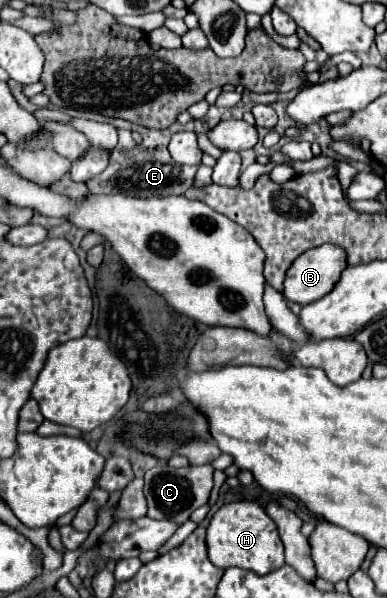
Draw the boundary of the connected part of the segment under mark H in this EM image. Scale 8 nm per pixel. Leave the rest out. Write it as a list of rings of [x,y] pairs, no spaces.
[[[235,501],[223,505],[211,519],[207,527],[207,547],[209,559],[215,567],[229,569],[241,567],[247,571],[255,571],[259,575],[267,575],[279,567],[283,567],[283,543],[277,533],[277,525],[265,513],[265,509],[253,501]]]

